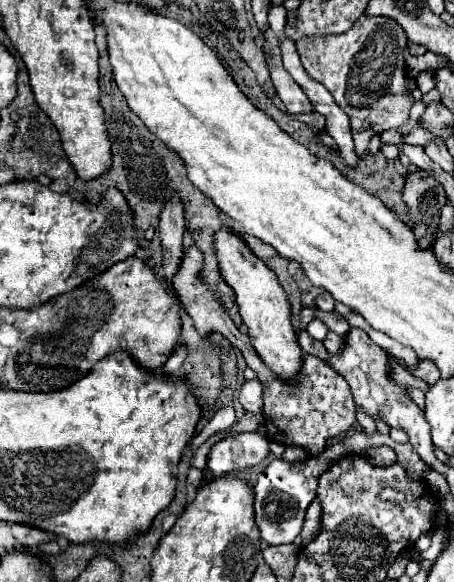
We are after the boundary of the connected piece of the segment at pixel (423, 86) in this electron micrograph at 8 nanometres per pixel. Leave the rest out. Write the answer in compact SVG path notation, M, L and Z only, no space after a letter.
M428 69L428 71L422 71L418 77L416 77L416 85L422 93L428 93L432 91L436 85L434 85L434 73L436 69Z

